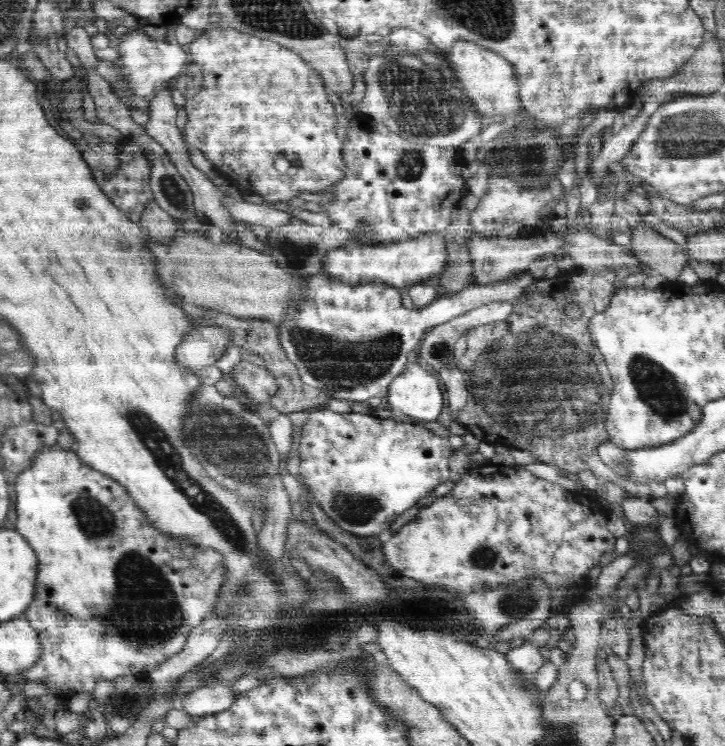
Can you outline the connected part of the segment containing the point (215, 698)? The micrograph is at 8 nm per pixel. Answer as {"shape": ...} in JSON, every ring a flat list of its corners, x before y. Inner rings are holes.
{"shape":[[212,682,184,696,184,710,193,718,205,717,230,708,234,704,235,695,231,683]]}

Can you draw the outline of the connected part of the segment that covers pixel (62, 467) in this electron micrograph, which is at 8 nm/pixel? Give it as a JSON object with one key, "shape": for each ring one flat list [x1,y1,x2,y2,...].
{"shape":[[56,446,40,450,33,456,31,463,18,474,14,490,16,491,16,514,18,516,16,530,28,540,38,556,38,562,40,562,40,572,36,576,34,600,23,616,30,621,32,628,37,630,42,654,32,668,16,676,20,682,42,683,46,687,50,687,52,691,59,692,58,697,66,704,74,694,93,690,96,682,102,679,114,682,115,678,125,674,144,677,157,666,166,662,168,658,182,652,192,629,196,628,216,608,218,596,226,582,224,556,212,548,198,548,198,545,192,545,190,541,174,539,156,529,152,523,148,522,146,513,136,505,136,501,132,499,132,495,126,491,124,486,112,477,92,468,88,463,84,463,74,449,66,452]]}

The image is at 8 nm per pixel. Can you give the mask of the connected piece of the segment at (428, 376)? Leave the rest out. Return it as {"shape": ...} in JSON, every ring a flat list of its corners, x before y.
{"shape":[[408,362,407,368,397,377,384,402,392,410,400,410,407,416,434,422,444,408,444,396,438,378,419,362]]}

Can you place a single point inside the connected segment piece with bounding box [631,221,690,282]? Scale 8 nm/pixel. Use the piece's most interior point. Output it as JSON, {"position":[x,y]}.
{"position":[664,256]}

